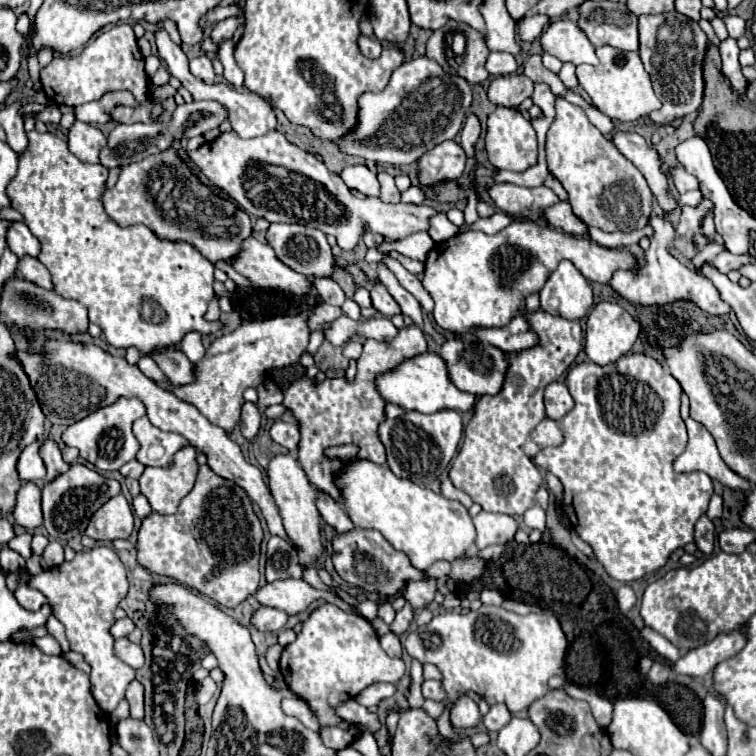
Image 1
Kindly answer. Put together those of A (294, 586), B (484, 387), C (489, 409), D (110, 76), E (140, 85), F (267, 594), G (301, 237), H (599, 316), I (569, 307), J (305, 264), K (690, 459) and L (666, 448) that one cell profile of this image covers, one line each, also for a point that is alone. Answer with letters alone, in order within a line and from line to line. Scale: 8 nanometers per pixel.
A F
B
C
D E
G J
H
I
K
L

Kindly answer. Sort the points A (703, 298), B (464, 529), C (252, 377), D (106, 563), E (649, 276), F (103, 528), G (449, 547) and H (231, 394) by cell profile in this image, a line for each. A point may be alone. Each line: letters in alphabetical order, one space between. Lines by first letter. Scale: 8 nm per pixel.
A E
B G
C H
D
F

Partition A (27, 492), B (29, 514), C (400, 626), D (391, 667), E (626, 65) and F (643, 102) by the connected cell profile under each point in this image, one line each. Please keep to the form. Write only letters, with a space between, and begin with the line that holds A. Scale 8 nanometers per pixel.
A B
C
D
E F

